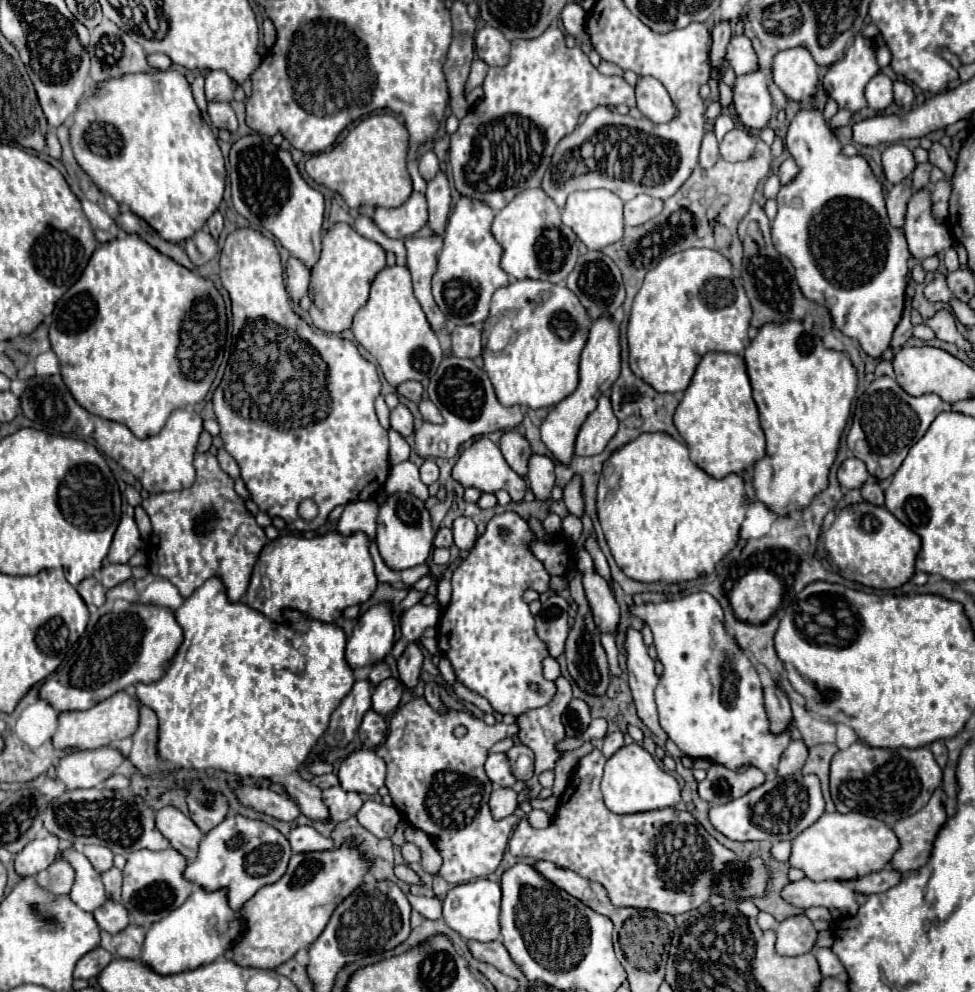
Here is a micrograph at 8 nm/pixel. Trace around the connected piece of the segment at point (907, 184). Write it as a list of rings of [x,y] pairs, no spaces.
[[[901,180],[887,192],[887,212],[889,212],[889,220],[895,228],[901,228],[905,224],[905,212],[907,212],[911,194],[913,194],[911,180]]]

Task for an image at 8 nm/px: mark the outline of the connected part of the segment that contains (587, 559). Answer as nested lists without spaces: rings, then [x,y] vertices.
[[[577,554],[575,564],[577,570],[583,574],[583,588],[595,624],[601,630],[615,632],[619,624],[619,604],[615,602],[607,580],[601,574],[597,574],[593,558],[589,554]]]

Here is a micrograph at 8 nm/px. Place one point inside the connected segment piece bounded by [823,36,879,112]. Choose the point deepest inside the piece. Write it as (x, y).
(844, 82)

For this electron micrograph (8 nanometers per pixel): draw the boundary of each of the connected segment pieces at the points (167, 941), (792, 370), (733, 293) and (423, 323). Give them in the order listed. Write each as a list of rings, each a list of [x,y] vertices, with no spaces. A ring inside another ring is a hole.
[[[195,888],[183,906],[173,910],[163,920],[155,922],[143,942],[141,962],[161,976],[171,976],[187,970],[195,970],[213,962],[217,956],[229,952],[231,940],[241,932],[241,924],[227,906],[225,892],[205,892]]]
[[[785,322],[781,326],[765,324],[753,338],[751,346],[743,354],[747,362],[747,374],[753,388],[753,400],[757,402],[761,428],[767,438],[767,452],[753,464],[753,502],[763,502],[773,514],[787,516],[795,510],[803,510],[811,504],[817,492],[829,486],[829,468],[837,458],[841,432],[851,412],[851,400],[857,390],[857,372],[845,352],[823,348],[819,336],[811,336],[801,322]]]
[[[687,248],[687,250],[681,250],[677,254],[671,254],[667,258],[663,258],[653,270],[647,272],[645,280],[643,280],[643,286],[641,290],[637,292],[635,300],[633,300],[633,308],[631,308],[631,316],[629,316],[629,326],[627,326],[627,342],[629,342],[629,366],[631,370],[643,378],[645,382],[649,382],[657,392],[683,392],[689,382],[691,382],[691,376],[695,372],[695,366],[699,364],[701,356],[707,354],[707,352],[733,352],[733,354],[739,354],[741,350],[745,350],[749,346],[749,322],[751,322],[751,304],[749,304],[749,298],[743,290],[743,284],[739,280],[739,276],[733,276],[733,266],[731,262],[719,254],[717,250],[711,250],[711,248]]]
[[[405,266],[385,268],[377,274],[375,282],[371,284],[369,300],[355,314],[351,330],[355,340],[377,360],[385,380],[393,388],[407,380],[425,382],[441,364],[443,354],[437,334],[431,330],[417,298],[413,296],[411,276]]]

